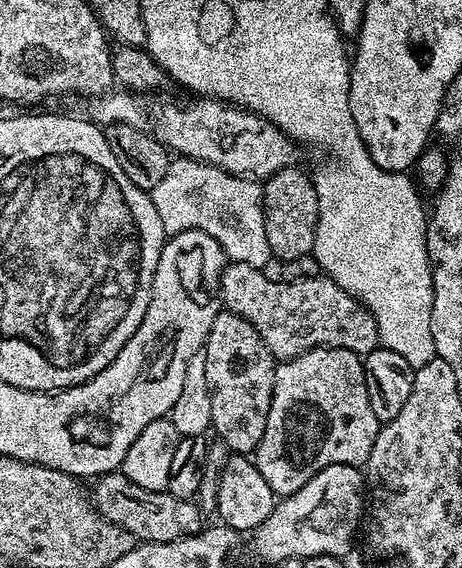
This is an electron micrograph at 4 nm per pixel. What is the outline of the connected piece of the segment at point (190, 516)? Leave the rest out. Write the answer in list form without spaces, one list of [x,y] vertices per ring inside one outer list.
[[[102,474],[91,486],[91,501],[104,518],[131,532],[137,542],[170,542],[198,534],[203,529],[203,512],[196,501],[180,498],[164,490],[139,488],[126,474]]]

